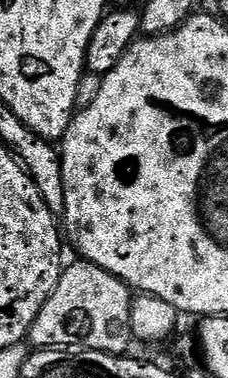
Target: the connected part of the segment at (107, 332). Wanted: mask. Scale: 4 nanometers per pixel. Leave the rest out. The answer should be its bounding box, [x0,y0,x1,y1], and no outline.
[29,261,132,355]

